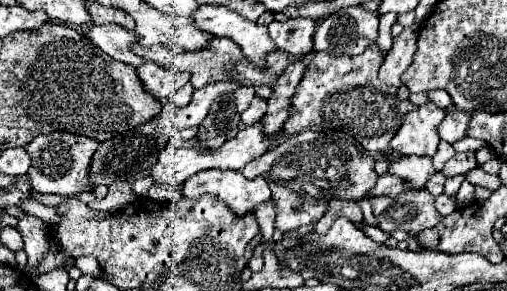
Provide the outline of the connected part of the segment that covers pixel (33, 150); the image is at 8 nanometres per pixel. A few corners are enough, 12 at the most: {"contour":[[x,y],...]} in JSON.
{"contour":[[55,131],[25,149],[37,193],[91,191],[99,143]]}

